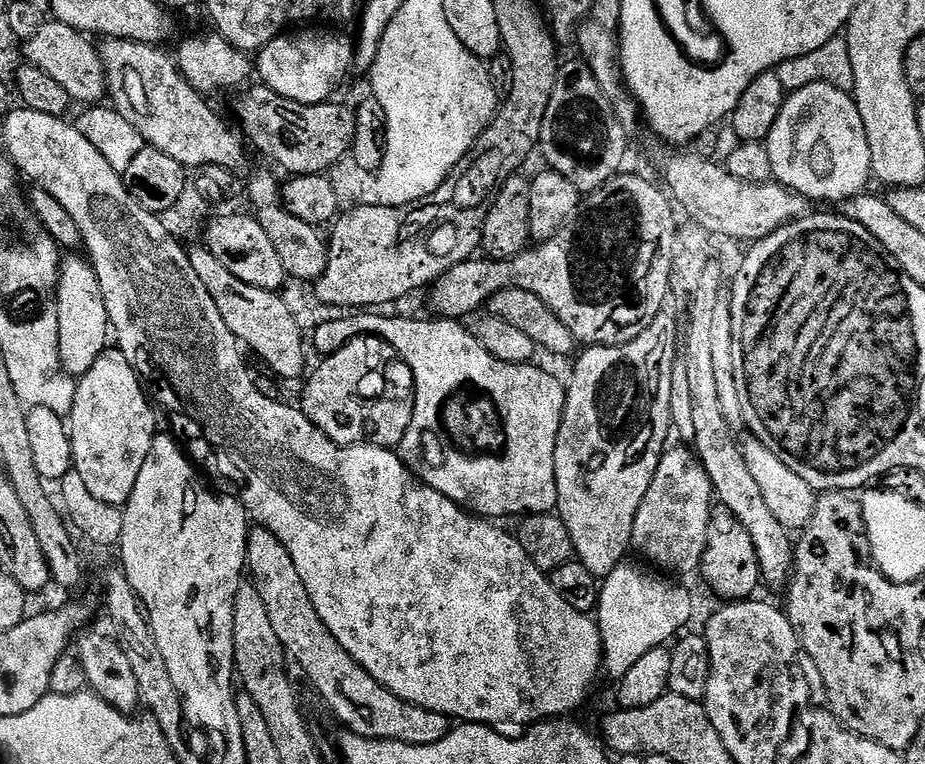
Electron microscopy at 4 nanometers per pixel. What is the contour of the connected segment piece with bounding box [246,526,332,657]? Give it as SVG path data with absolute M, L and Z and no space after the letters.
M253 527L248 533L248 558L246 572L250 582L258 590L262 602L266 602L266 614L270 614L270 626L274 626L274 634L278 634L278 642L289 657L302 654L306 648L312 648L320 640L328 640L332 636L326 626L318 618L314 606L310 602L310 594L306 594L306 586L298 578L298 570L294 570L294 562L288 551L278 538L266 528Z

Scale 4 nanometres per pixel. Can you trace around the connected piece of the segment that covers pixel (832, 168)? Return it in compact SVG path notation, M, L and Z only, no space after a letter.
M810 84L787 93L766 143L772 180L792 189L797 196L805 196L809 202L849 200L867 189L864 187L872 176L870 142L866 142L862 114L858 114L858 106L849 93L832 85Z

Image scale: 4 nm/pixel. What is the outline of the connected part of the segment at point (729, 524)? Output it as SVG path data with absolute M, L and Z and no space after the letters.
M717 503L710 514L708 523L708 537L706 538L706 550L700 560L699 575L704 575L704 580L721 596L721 601L731 602L733 600L747 600L753 595L756 587L761 587L760 567L758 556L754 550L754 544L750 542L750 534L746 534L746 526L734 518L734 514L724 504Z

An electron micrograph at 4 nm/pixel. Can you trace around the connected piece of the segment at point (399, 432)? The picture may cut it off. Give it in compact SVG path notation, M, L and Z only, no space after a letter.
M365 335L349 340L338 352L325 357L322 363L305 384L302 400L299 401L301 413L317 427L323 437L341 447L372 443L380 447L399 447L413 417L413 398L415 388L410 376L404 377L398 388L400 400L392 398L373 398L364 393L368 388L363 383L374 371L379 362L384 364L393 352L388 344L379 342L376 337Z

